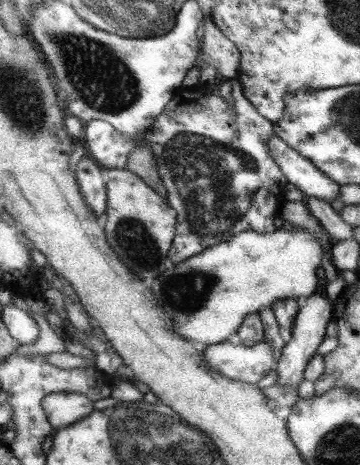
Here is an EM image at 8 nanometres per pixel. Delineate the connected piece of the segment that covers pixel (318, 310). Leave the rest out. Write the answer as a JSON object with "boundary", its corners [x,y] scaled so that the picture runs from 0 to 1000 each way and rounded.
{"boundary":[[[861,630],[847,652],[828,660],[825,673],[811,686],[811,701],[806,703],[806,729],[778,751],[778,766],[764,776],[761,796],[769,804],[772,830],[819,830],[844,811],[844,794],[853,776],[878,759],[881,744],[900,727],[903,703],[908,692],[925,682],[925,660],[919,649],[903,634],[892,630]]]}

